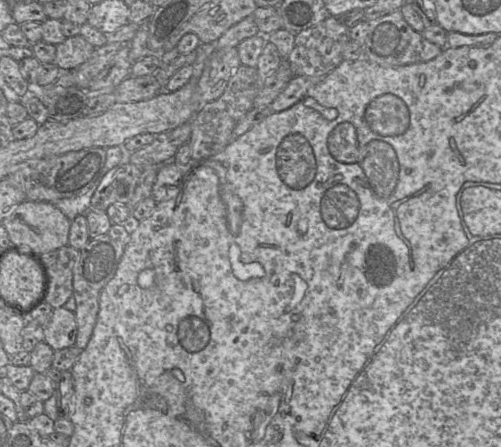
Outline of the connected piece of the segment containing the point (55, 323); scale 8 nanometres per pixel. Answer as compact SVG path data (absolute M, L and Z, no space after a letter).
M65 307L55 308L50 321L44 326L44 341L55 351L74 346L76 337L75 312Z

